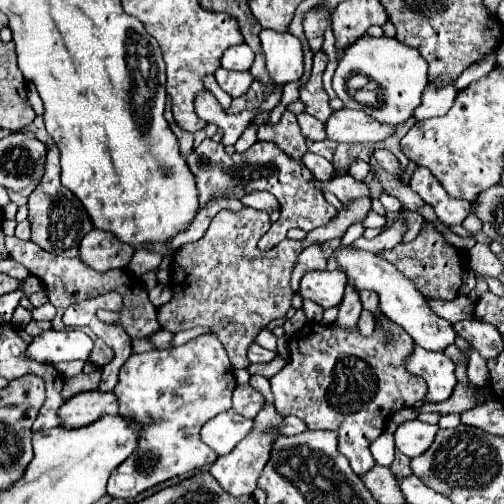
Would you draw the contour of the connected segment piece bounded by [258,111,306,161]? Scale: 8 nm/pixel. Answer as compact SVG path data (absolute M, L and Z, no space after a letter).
M286 111L276 125L270 125L270 123L260 125L258 127L258 141L270 141L274 145L280 145L280 149L288 157L302 161L306 139L302 137L296 115L292 111Z

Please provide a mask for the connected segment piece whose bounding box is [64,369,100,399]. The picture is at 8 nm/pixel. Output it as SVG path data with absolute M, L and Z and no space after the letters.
M100 369L88 373L88 375L80 373L72 379L66 379L64 381L64 399L70 399L72 395L82 393L82 391L92 391L92 389L96 389L96 385L100 385Z

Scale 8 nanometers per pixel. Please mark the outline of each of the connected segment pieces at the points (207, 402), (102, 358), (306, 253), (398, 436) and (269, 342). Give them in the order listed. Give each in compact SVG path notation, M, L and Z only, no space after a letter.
M200 335L194 341L188 341L174 349L152 349L140 355L130 355L130 359L120 367L120 379L114 387L114 393L118 395L118 415L144 423L144 431L140 434L140 445L136 453L132 453L130 459L120 465L120 469L114 469L114 473L108 479L108 493L112 497L130 499L138 493L154 487L160 481L166 481L170 477L182 475L192 469L200 469L208 463L214 463L218 455L200 441L200 429L206 421L216 417L222 411L228 411L232 407L232 391L236 387L232 367L228 361L228 355L220 341L216 341L214 335Z
M92 337L94 341L94 349L90 353L90 361L92 363L98 363L98 365L106 365L110 359L112 359L112 349L108 345L104 345L100 339Z
M312 244L307 250L303 250L297 258L297 263L291 274L290 286L294 292L297 292L300 287L300 281L310 270L324 270L327 266L327 260L324 257L320 244Z
M420 419L404 421L402 425L398 425L394 433L396 449L408 457L418 457L432 445L438 429L440 429L438 425L430 425Z
M262 329L262 331L258 333L258 337L256 337L256 343L262 345L264 349L276 351L276 337L274 337L274 333L272 333L270 329Z

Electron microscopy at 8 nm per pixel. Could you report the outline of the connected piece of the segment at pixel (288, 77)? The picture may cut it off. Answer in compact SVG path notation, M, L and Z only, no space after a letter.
M264 29L260 41L268 75L276 85L286 85L302 77L302 45L294 35Z

